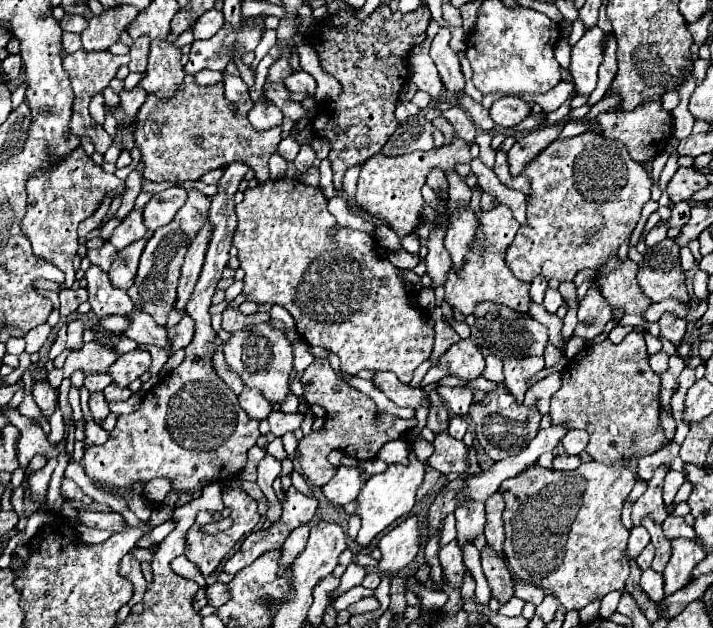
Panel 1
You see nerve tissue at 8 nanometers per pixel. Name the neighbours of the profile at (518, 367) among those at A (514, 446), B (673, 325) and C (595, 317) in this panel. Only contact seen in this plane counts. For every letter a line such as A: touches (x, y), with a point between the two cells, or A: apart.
A: touches (509, 391)
B: apart
C: apart

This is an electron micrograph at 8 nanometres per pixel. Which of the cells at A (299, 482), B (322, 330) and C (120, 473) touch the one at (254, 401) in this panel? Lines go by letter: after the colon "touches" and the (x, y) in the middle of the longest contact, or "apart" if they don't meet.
A: apart
B: apart
C: touches (244, 411)

